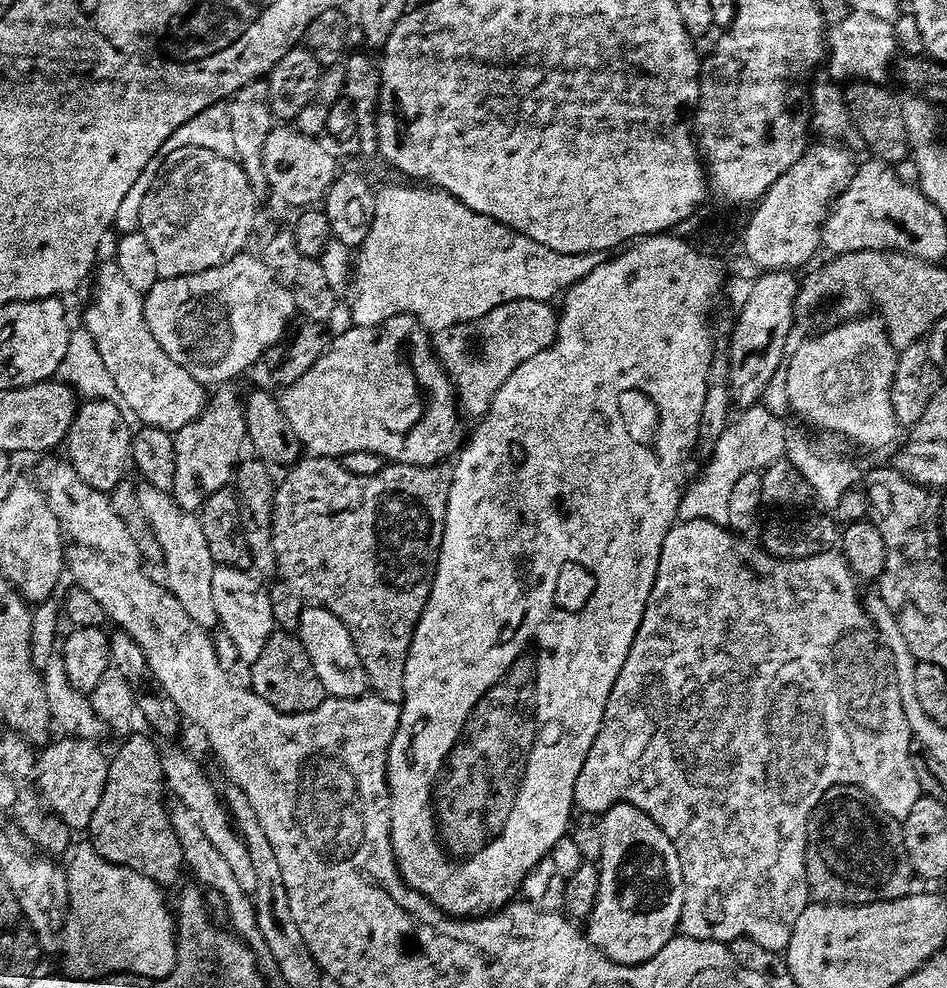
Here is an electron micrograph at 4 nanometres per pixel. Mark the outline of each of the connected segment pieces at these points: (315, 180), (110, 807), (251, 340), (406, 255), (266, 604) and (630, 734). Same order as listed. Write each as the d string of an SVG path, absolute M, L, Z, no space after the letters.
M273 126L260 147L262 170L271 195L286 202L289 209L304 210L323 201L338 175L336 160L314 136L304 136L292 126Z
M129 735L125 739L129 740L117 750L116 757L113 755L109 759L104 793L98 806L91 809L86 832L87 835L92 835L90 843L103 860L109 860L111 864L121 864L124 868L150 878L155 884L167 886L179 878L180 871L182 873L185 871L184 854L178 842L178 834L174 834L169 805L164 805L166 781L161 753L159 751L156 753L151 735L148 735L149 737L136 735Z
M241 254L222 266L174 278L161 278L143 297L150 334L171 360L205 386L224 386L240 376L288 331L297 315L292 292L256 254Z
M424 186L412 187L416 188L384 188L375 193L376 205L374 206L373 218L368 223L368 232L365 234L364 241L358 247L360 257L357 255L354 260L354 276L355 279L360 279L360 289L357 290L356 297L352 300L350 320L353 325L357 320L360 320L356 327L372 328L376 324L383 323L391 316L407 314L415 316L424 325L425 329L444 328L443 330L450 330L456 324L471 324L472 321L482 318L482 314L494 310L494 306L502 306L506 302L514 302L515 300L551 301L552 296L559 297L564 292L560 284L556 284L556 272L552 272L552 284L540 284L540 272L532 272L532 268L540 268L540 264L536 264L536 260L532 260L532 240L530 238L526 238L520 232L514 232L512 229L504 227L498 221L491 220L489 216L483 216L474 210L470 210L446 192L429 190Z
M217 566L214 570L214 610L219 627L230 634L234 646L238 646L238 654L242 654L244 661L251 665L258 654L262 654L262 646L266 646L274 631L272 604L268 600L265 585L262 586L259 582L261 583L251 571L242 568Z
M684 518L681 520L681 524L680 521L673 523L672 527L664 533L662 550L656 557L656 577L649 587L648 601L640 614L640 625L638 630L632 633L632 645L625 651L622 670L616 672L614 686L608 690L606 710L601 715L598 734L592 738L592 745L585 755L584 765L578 769L576 774L574 804L575 807L578 806L577 809L580 812L595 812L597 814L607 812L610 804L617 802L632 804L638 810L645 812L664 831L666 838L670 838L670 842L678 854L678 862L682 866L682 878L684 879L684 905L682 906L679 922L683 935L695 940L715 940L717 942L731 942L737 940L739 936L747 936L748 939L767 948L784 950L788 946L788 935L791 932L792 923L796 921L798 914L802 914L802 910L808 907L810 903L804 851L808 845L808 819L812 817L812 811L816 809L822 794L830 786L853 784L862 790L866 790L868 797L879 808L886 810L886 814L890 814L895 820L903 822L906 814L910 814L910 806L914 806L914 802L918 802L918 798L922 795L914 756L912 760L912 748L914 749L912 731L906 722L906 714L902 710L902 698L898 698L898 682L892 669L892 661L876 634L876 628L872 625L868 611L864 609L864 605L858 599L858 596L856 600L857 581L854 579L852 571L848 569L847 560L839 551L823 552L814 558L802 558L801 560L775 560L770 553L764 551L763 547L757 546L755 543L752 545L748 538L741 538L723 524L715 524L708 519L689 520Z

